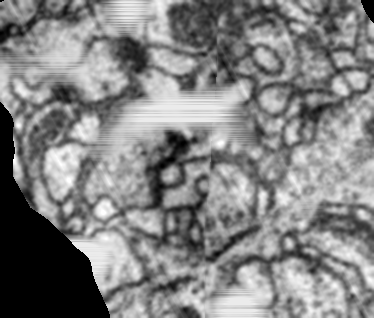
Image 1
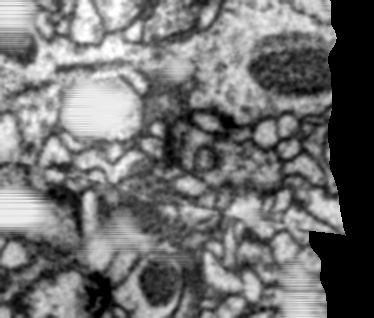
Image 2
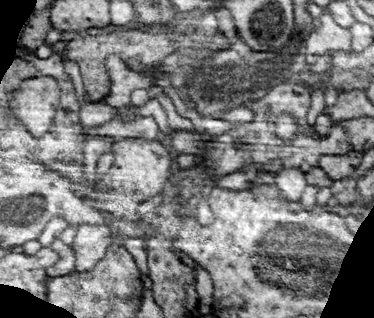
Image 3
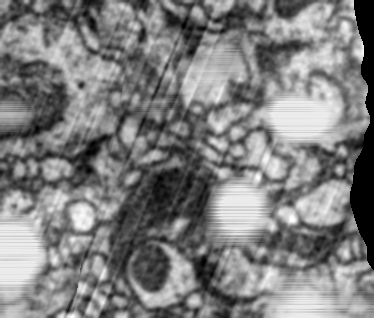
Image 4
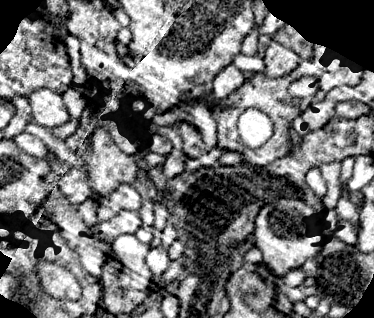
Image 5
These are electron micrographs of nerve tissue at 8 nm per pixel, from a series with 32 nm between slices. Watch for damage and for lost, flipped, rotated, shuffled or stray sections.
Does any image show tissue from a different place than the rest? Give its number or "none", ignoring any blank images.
none

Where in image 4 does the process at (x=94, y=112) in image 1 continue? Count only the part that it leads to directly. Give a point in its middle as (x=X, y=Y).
(x=286, y=214)

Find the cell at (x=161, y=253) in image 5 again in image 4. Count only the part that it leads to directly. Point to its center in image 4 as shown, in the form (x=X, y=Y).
(x=252, y=176)

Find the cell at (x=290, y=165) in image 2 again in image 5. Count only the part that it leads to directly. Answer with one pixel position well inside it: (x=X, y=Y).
(x=281, y=60)

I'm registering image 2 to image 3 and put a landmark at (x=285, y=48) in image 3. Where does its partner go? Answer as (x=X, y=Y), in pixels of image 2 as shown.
(x=183, y=259)

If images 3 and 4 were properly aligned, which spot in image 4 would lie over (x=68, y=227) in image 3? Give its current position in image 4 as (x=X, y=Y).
(x=246, y=1)

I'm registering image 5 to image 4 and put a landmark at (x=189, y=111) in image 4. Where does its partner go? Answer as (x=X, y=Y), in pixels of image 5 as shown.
(x=136, y=171)

